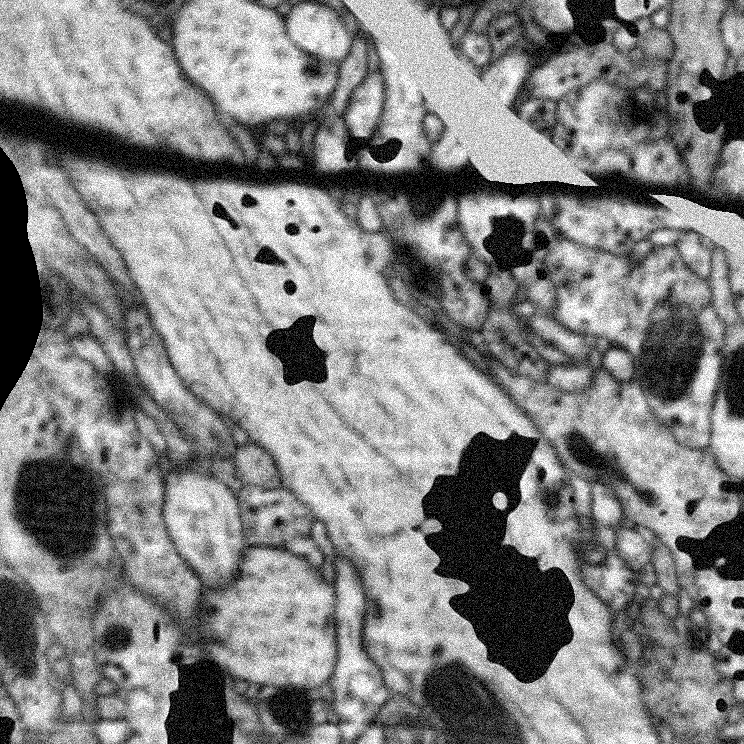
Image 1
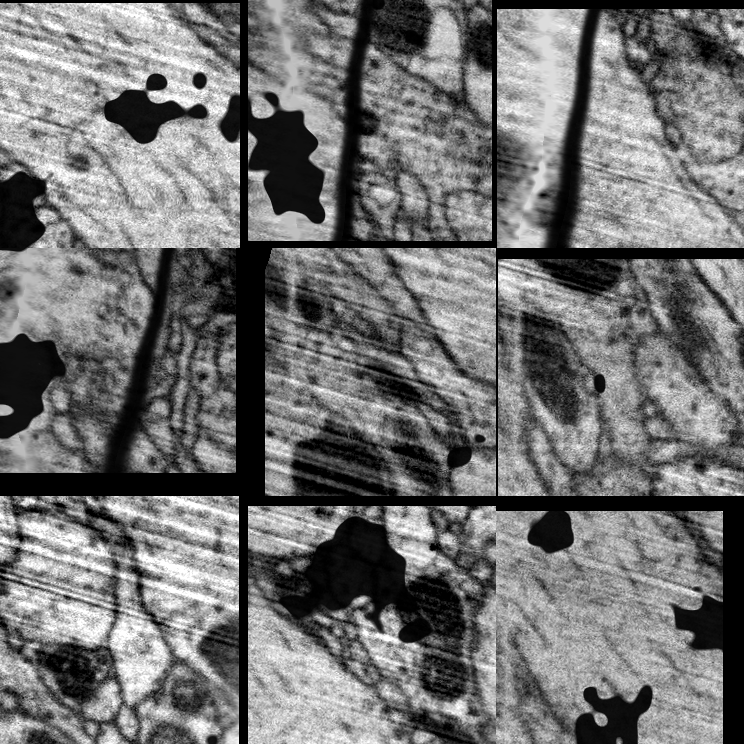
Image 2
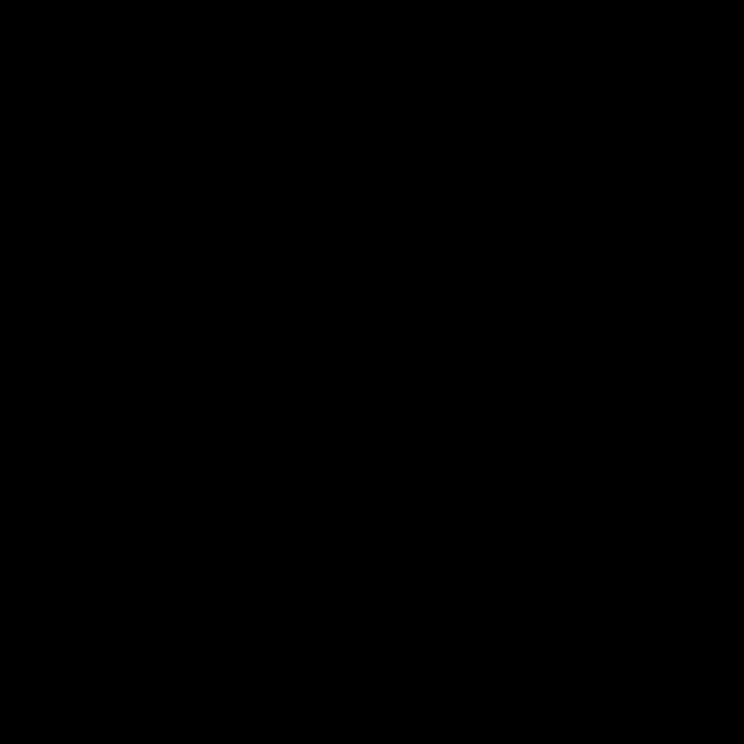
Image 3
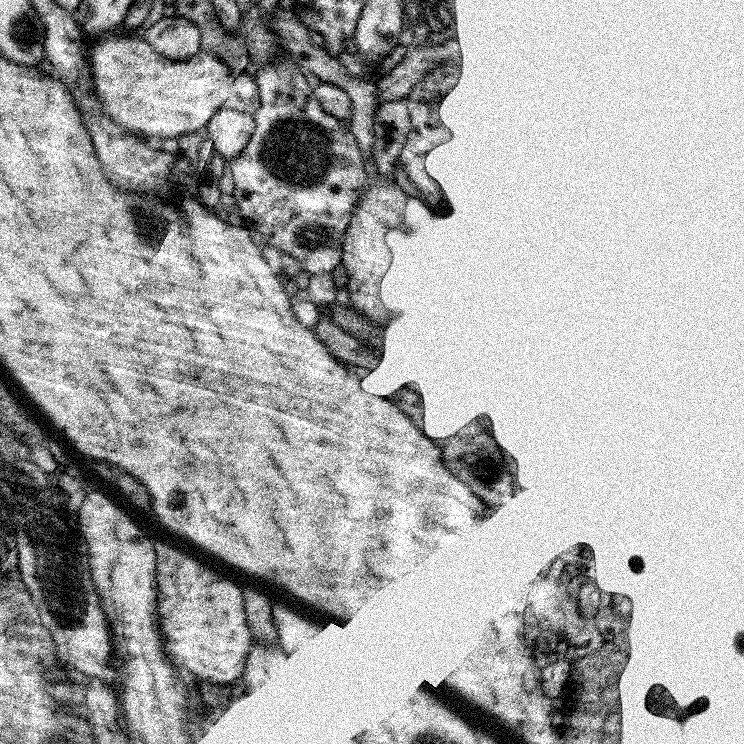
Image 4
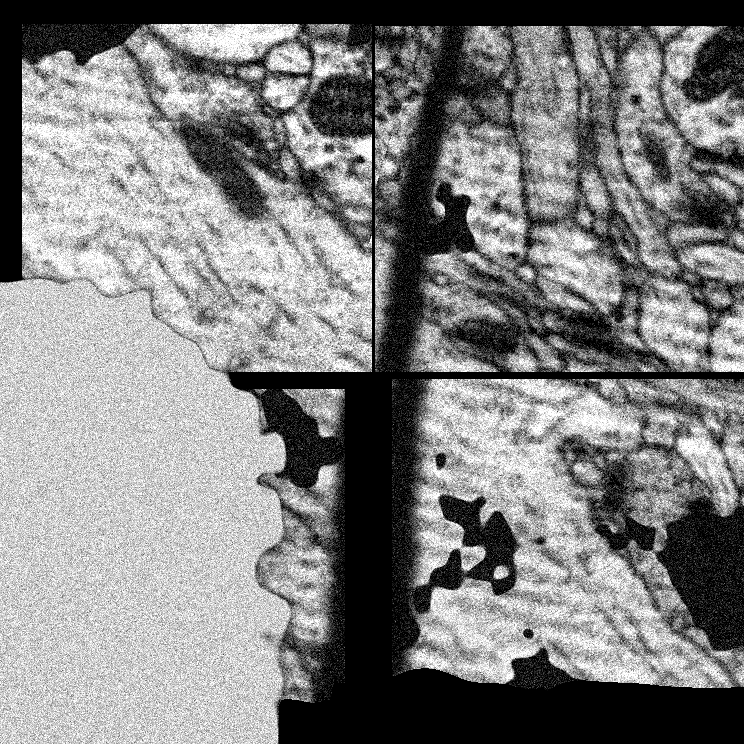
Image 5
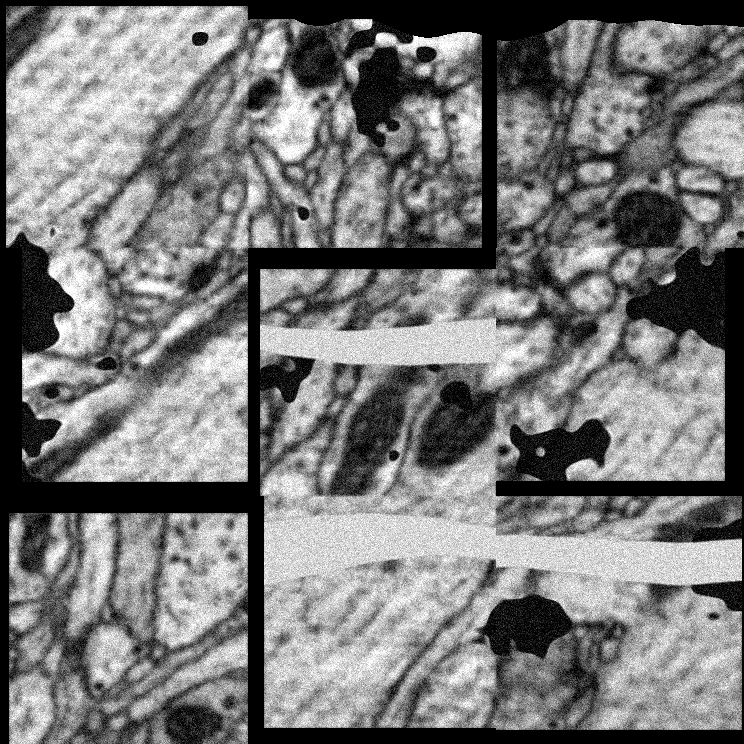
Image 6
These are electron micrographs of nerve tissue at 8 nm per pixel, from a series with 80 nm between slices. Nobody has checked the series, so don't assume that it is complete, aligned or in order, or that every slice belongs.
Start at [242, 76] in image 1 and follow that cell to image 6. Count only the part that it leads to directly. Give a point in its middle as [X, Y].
[721, 135]

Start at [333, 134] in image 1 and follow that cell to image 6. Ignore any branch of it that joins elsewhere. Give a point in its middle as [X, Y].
[705, 209]

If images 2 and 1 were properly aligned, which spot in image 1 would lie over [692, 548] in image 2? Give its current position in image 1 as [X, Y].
[206, 112]

